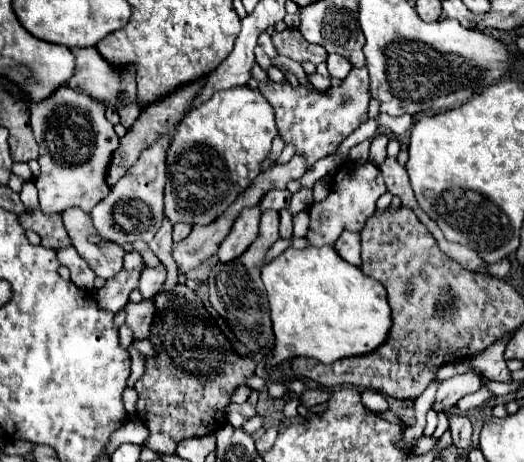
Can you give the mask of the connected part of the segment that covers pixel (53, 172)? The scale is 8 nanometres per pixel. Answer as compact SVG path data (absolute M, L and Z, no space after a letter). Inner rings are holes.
M63 85L53 97L49 97L49 101L33 105L31 127L39 143L37 161L41 165L41 177L35 179L35 187L39 191L41 211L49 215L59 213L67 207L81 207L85 213L89 213L93 205L97 205L109 193L109 187L105 185L105 165L109 165L109 153L119 145L119 137L113 131L113 125L105 119L105 105Z

